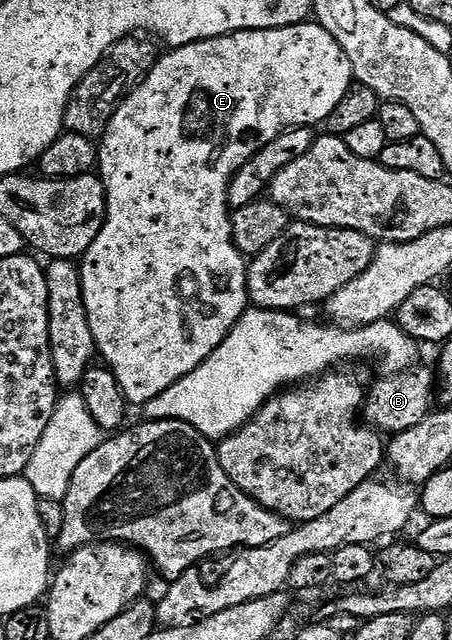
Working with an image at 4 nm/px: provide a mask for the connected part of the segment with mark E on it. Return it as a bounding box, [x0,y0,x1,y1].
[80,21,355,405]

